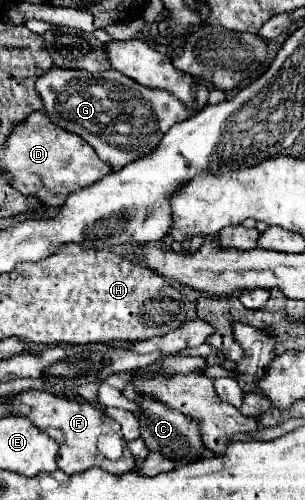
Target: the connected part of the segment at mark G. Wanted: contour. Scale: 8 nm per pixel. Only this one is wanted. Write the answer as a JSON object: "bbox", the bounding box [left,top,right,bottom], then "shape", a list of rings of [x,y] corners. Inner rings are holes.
{"bbox":[35,67,209,171],"shape":[[[51,67],[35,81],[35,89],[49,119],[59,129],[85,139],[97,151],[99,159],[107,161],[113,171],[119,171],[127,163],[145,157],[157,147],[157,143],[173,125],[189,119],[207,105],[209,89],[201,83],[195,87],[193,105],[183,105],[177,97],[173,97],[173,93],[143,87],[115,69],[105,69],[103,73],[107,73],[107,79],[85,69]]]}

